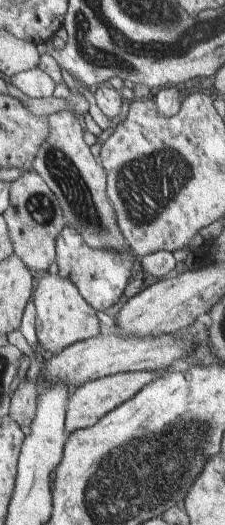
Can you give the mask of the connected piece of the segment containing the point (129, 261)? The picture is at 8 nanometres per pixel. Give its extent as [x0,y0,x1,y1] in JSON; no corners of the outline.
[56,226,137,311]

